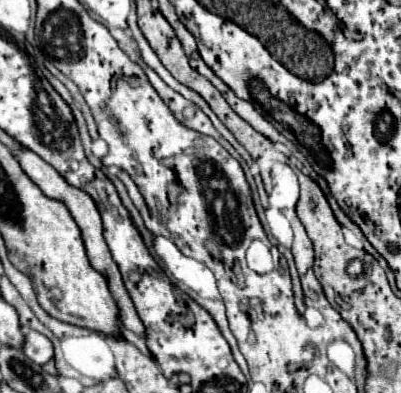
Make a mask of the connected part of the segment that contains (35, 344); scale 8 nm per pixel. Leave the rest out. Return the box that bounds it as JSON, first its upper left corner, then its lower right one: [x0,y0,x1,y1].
[22,330,54,366]

